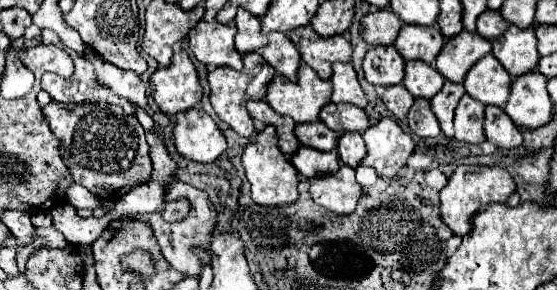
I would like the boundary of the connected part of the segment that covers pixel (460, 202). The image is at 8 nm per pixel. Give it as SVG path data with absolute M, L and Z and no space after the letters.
M461 165L455 169L455 173L449 177L447 185L439 193L441 219L455 235L465 235L465 233L469 233L471 219L479 211L479 207L489 205L489 203L505 203L513 191L515 191L515 181L505 169Z

